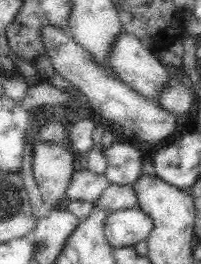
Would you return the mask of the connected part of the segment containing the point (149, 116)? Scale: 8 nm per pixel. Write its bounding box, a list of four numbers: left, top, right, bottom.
[42,26,177,145]

